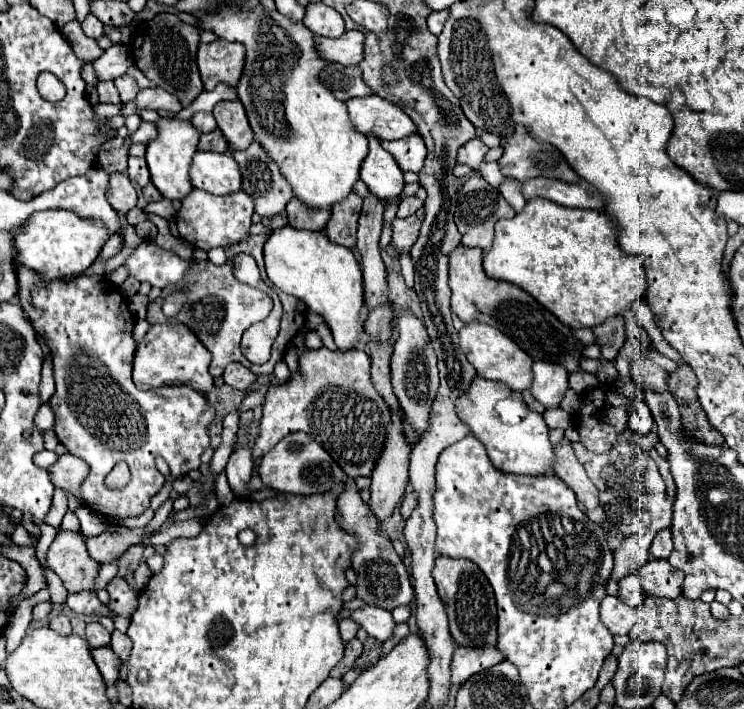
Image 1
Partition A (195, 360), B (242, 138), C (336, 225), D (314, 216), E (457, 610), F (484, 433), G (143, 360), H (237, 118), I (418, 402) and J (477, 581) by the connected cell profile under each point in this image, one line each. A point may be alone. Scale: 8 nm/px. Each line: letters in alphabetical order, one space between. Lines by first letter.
A G
B H
C
D
E J
F
I

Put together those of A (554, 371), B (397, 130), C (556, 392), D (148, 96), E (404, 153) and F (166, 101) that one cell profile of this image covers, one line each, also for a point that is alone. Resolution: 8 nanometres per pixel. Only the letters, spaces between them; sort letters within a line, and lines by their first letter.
A C
B
D F
E

